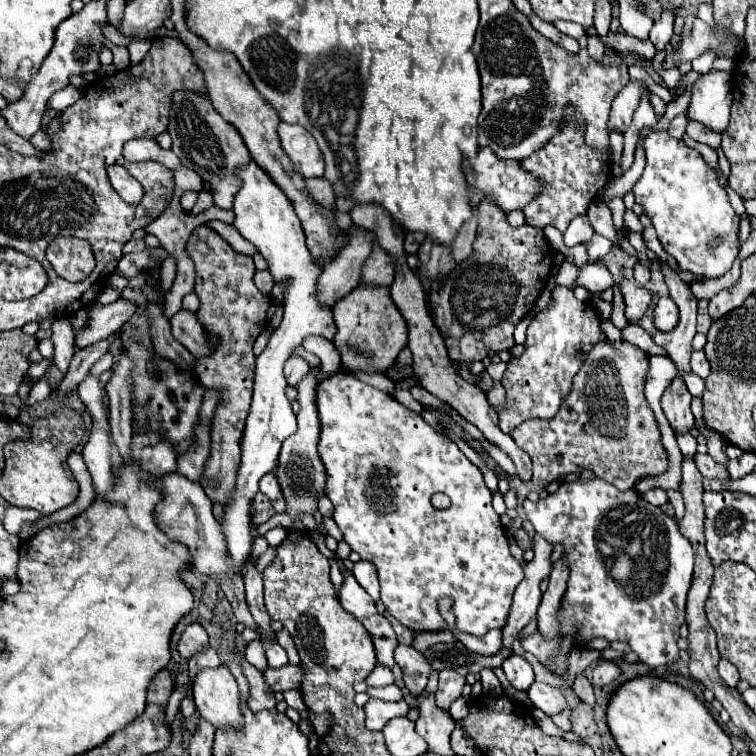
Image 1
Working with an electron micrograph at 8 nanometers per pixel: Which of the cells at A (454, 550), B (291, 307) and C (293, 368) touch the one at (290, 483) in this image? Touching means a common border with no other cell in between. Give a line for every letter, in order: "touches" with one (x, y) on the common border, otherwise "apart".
A: touches (319, 437)
B: touches (284, 440)
C: touches (303, 378)

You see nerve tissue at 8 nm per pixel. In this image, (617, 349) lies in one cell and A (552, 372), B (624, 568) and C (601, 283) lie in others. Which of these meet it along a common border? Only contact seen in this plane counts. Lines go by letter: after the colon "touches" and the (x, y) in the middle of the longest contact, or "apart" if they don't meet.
A: touches (567, 395)
B: touches (613, 485)
C: apart

